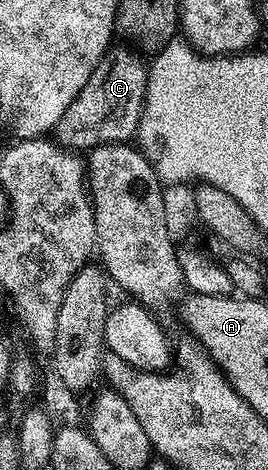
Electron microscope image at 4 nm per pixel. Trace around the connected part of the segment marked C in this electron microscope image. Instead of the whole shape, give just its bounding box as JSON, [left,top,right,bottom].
[54,50,147,151]

